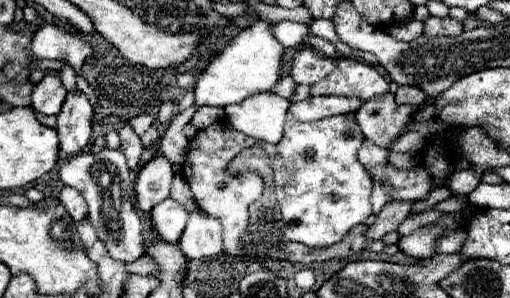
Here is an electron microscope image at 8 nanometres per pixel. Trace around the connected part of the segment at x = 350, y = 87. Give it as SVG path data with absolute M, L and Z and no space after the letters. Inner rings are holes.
M337 58L333 74L311 86L311 96L359 96L367 102L373 96L385 94L389 82L369 64L351 58Z

